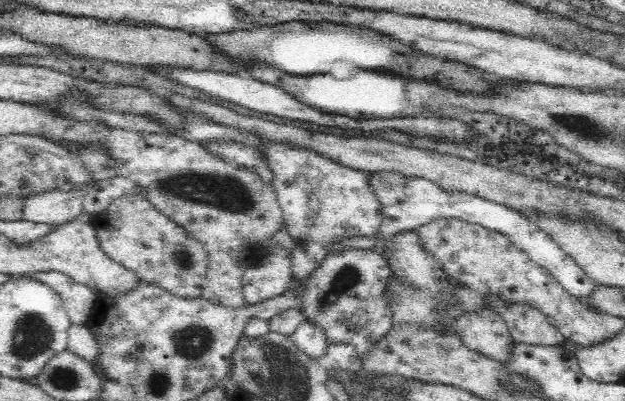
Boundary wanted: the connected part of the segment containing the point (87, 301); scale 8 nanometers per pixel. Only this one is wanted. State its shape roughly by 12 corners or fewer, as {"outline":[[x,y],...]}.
{"outline":[[61,272],[28,277],[64,302],[71,324],[87,324],[98,297]]}

